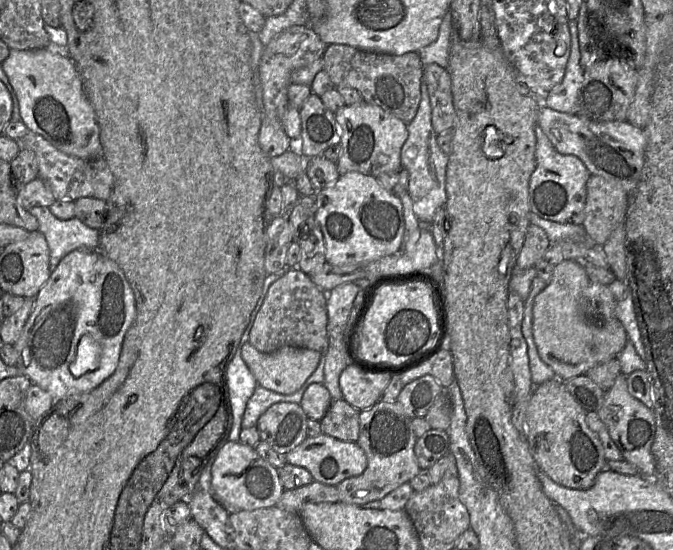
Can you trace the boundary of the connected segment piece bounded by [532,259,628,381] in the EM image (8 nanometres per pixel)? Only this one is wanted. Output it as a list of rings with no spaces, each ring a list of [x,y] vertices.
[[[565,259],[555,265],[552,277],[546,287],[536,296],[533,305],[532,330],[540,358],[550,366],[558,379],[567,381],[581,374],[586,374],[594,366],[616,358],[625,347],[628,337],[624,325],[616,318],[591,318],[583,306],[582,293],[589,285],[590,278],[582,261]]]

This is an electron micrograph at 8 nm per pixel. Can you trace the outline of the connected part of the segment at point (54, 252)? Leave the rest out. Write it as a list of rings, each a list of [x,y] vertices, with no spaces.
[[[48,207],[29,209],[46,238],[50,251],[50,268],[56,268],[63,257],[76,249],[98,250],[99,230],[86,226],[77,218],[60,220]]]

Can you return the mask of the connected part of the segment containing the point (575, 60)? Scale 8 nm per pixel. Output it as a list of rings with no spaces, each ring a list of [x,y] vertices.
[[[577,20],[569,21],[570,55],[564,77],[556,84],[543,100],[551,109],[568,114],[578,114],[578,92],[584,80],[584,68],[581,65]]]

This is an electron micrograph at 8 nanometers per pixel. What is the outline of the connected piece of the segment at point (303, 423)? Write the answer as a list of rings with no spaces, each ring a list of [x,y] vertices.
[[[278,402],[259,417],[256,428],[260,440],[278,454],[285,455],[308,436],[307,421],[300,404]]]

